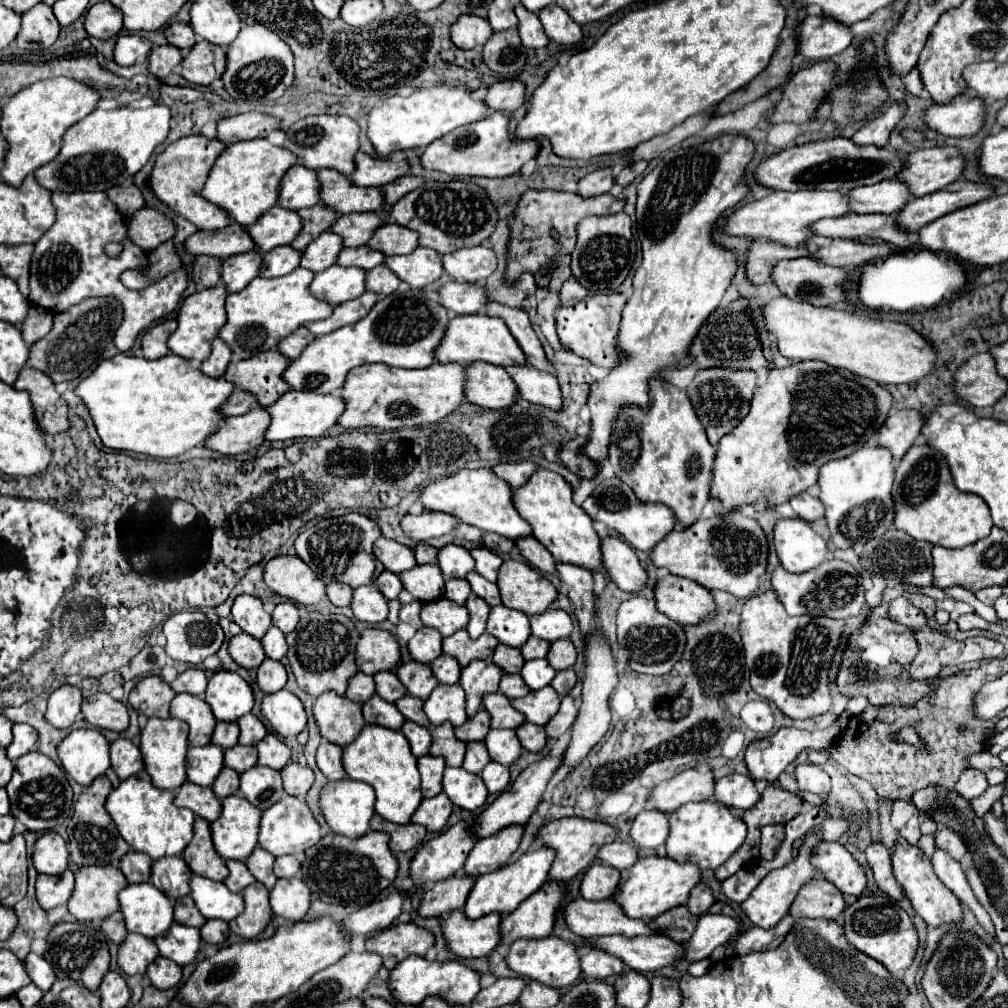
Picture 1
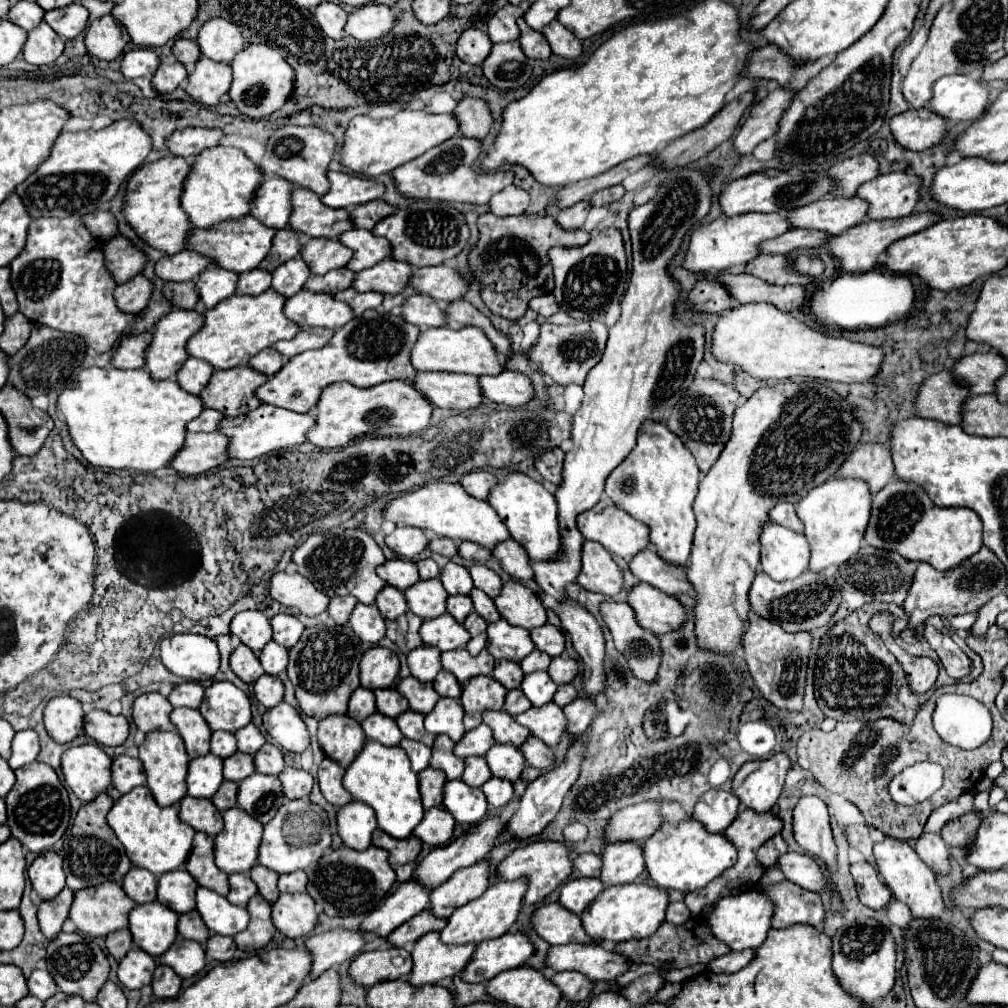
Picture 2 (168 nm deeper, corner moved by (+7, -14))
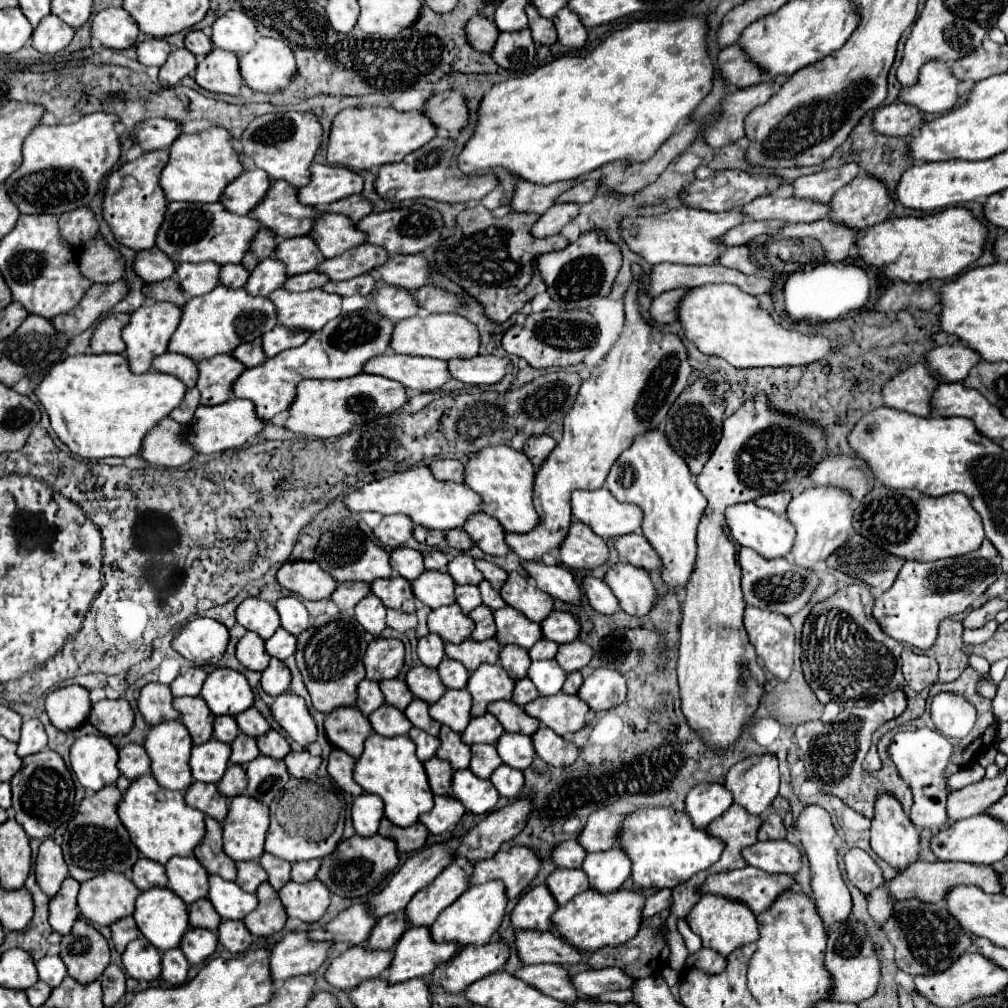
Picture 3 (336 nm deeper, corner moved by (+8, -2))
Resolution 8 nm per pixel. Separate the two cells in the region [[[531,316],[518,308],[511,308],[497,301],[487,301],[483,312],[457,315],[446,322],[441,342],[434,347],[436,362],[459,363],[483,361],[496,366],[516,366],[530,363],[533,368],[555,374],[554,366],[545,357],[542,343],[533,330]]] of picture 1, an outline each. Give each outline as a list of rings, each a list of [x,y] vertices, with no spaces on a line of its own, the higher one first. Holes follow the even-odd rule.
[[[493,300],[486,302],[486,309],[483,312],[486,316],[499,317],[501,321],[505,322],[505,325],[509,328],[509,333],[512,334],[517,345],[525,353],[526,361],[533,368],[550,374],[556,373],[554,366],[545,357],[542,343],[533,330],[532,318],[528,313]]]
[[[484,312],[450,317],[449,322],[446,322],[441,342],[434,347],[434,358],[436,362],[462,365],[476,361],[489,362],[501,367],[528,364],[525,353],[509,333],[505,322],[499,317],[486,316]]]

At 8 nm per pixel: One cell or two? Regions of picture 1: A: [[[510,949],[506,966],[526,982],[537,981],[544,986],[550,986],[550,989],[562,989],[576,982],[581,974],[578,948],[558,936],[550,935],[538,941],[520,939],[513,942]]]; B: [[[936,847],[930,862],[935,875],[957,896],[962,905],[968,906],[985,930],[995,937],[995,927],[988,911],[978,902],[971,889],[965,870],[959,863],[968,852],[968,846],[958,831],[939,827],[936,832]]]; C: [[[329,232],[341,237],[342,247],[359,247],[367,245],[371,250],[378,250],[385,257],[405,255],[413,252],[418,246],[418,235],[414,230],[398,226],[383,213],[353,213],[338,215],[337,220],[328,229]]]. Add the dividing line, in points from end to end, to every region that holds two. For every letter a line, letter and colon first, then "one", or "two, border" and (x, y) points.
A: one
B: two, border (936, 847), (939, 846), (945, 849), (958, 861)
C: two, border (388, 221), (382, 222), (372, 232), (365, 242), (366, 244)

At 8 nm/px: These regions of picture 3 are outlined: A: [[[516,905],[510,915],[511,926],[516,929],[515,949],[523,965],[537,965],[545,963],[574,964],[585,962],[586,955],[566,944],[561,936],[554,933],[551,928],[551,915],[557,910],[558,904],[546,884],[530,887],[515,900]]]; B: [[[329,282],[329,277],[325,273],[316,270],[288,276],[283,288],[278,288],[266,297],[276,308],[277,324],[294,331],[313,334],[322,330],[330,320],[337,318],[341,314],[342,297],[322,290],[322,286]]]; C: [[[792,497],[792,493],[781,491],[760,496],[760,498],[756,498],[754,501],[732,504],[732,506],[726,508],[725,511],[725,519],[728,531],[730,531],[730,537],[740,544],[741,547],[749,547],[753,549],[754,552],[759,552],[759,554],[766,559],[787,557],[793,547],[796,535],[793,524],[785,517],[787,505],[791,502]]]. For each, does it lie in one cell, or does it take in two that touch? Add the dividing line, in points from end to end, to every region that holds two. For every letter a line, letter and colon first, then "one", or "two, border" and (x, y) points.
A: two, border (548, 929), (523, 928), (517, 930)
B: two, border (283, 288), (290, 291), (321, 288)
C: two, border (753, 501), (769, 509), (784, 516)

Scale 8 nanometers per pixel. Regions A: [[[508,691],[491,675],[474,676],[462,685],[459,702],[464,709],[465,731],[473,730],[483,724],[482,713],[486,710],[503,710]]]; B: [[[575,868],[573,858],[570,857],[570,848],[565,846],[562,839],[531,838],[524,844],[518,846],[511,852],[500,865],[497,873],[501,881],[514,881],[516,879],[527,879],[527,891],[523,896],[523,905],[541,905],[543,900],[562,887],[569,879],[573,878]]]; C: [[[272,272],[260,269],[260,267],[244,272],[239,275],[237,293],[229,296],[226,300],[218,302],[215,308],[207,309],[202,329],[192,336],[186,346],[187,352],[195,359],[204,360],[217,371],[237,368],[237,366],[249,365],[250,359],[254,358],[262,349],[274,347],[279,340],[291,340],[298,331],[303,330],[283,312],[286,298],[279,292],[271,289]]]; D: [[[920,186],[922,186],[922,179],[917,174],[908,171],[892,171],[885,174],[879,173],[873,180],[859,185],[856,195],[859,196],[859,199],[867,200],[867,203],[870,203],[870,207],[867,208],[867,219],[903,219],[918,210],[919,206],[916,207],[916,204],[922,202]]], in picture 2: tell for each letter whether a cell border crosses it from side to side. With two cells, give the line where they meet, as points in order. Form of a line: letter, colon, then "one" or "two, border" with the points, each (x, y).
A: one
B: one
C: two, border (270, 289), (268, 288), (257, 295), (237, 293)
D: one

